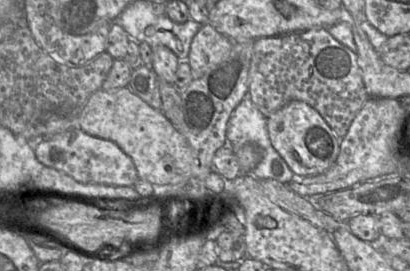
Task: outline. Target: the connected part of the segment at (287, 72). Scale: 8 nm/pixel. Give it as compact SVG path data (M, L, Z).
M328 28L256 39L249 64L248 96L267 119L290 101L303 101L318 111L340 138L370 98L356 53L336 40Z

